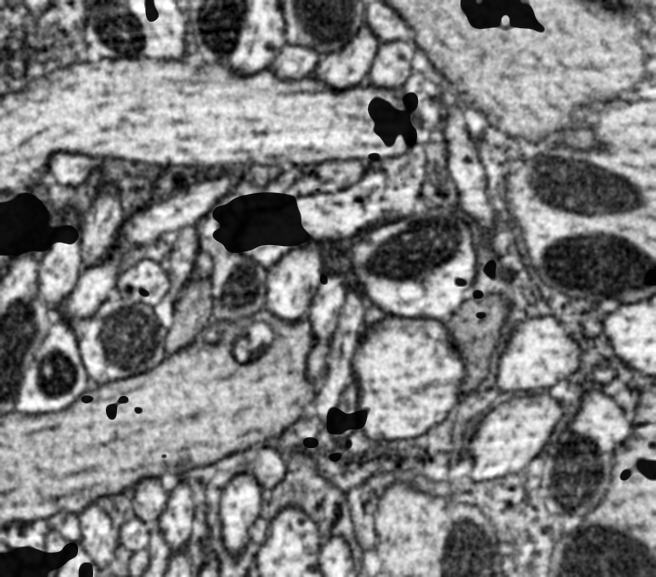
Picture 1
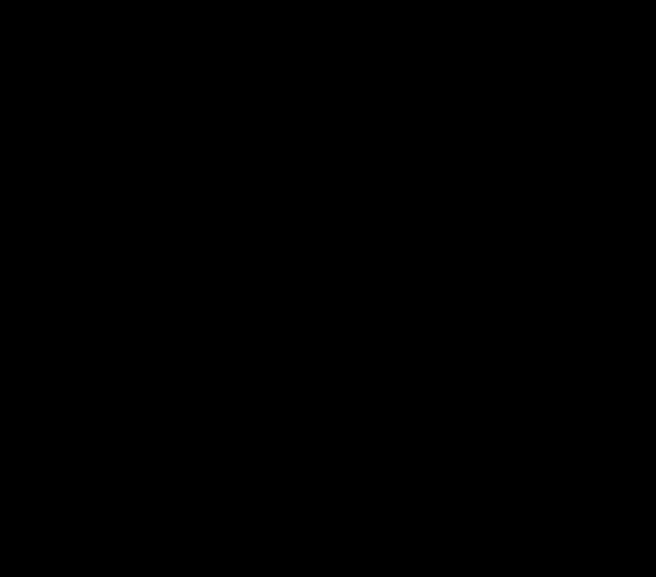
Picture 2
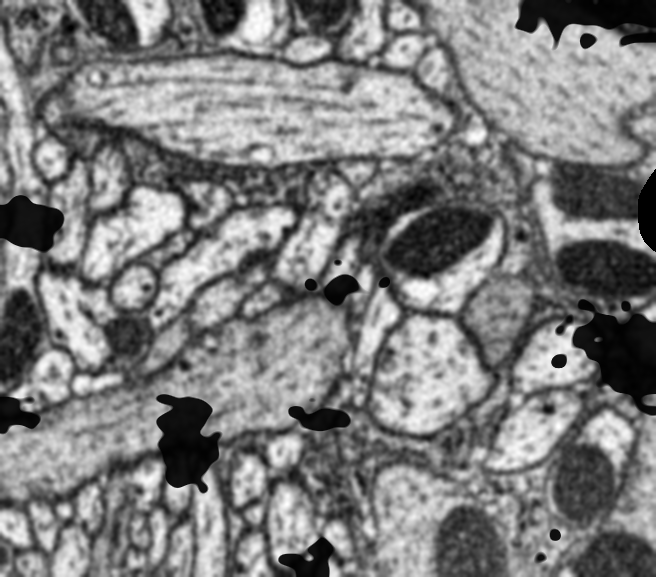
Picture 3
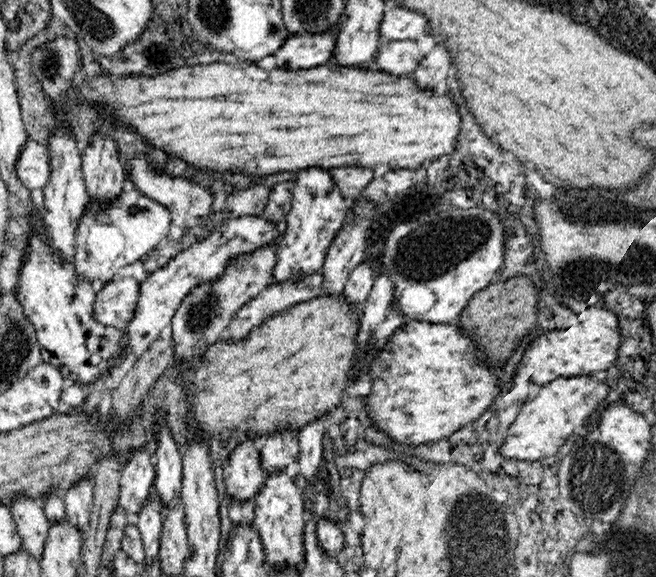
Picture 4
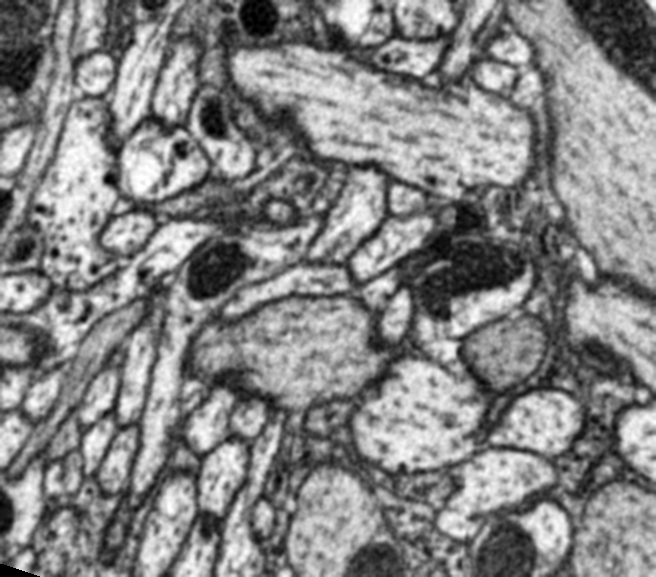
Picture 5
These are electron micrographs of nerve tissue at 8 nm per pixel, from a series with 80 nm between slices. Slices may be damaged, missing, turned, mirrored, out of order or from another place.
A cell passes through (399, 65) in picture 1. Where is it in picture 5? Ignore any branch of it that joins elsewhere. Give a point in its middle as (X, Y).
(491, 75)

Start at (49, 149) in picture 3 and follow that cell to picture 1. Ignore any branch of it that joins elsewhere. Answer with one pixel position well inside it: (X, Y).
(70, 169)

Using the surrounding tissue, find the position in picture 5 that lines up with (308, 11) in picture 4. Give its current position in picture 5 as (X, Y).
(416, 25)

